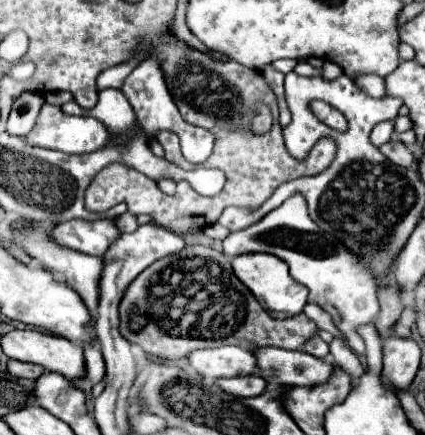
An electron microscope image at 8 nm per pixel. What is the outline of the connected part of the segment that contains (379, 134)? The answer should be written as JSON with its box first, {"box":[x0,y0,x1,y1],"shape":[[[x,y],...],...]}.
{"box":[371,122,393,146],"shape":[[[379,122],[375,128],[373,128],[373,132],[371,132],[371,142],[375,144],[375,146],[381,146],[381,144],[385,144],[385,142],[389,142],[391,140],[391,136],[393,136],[393,122]]]}

